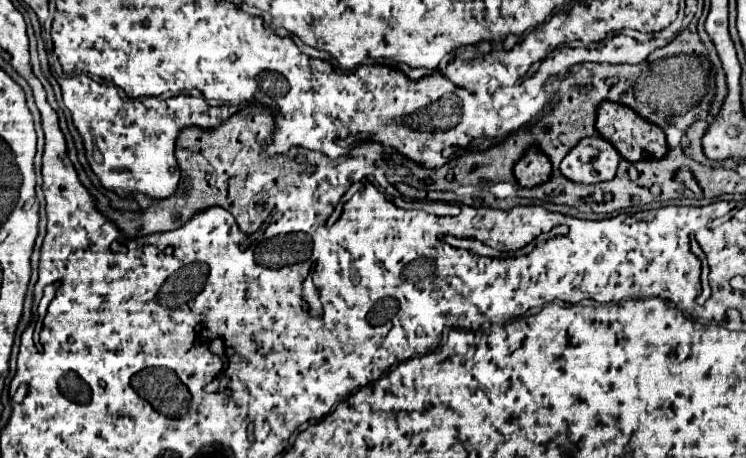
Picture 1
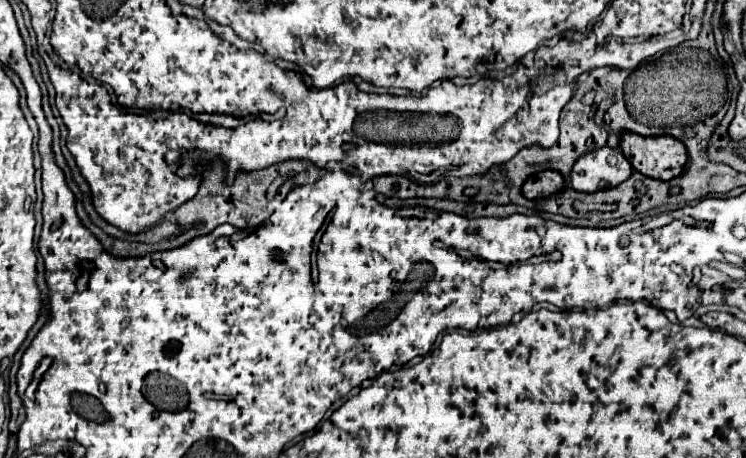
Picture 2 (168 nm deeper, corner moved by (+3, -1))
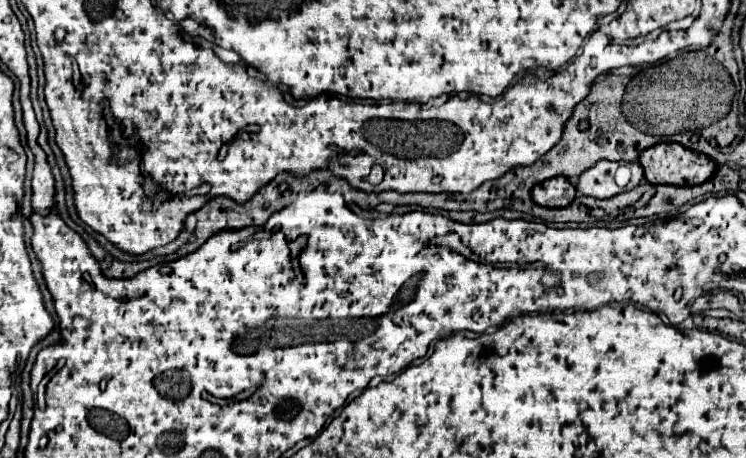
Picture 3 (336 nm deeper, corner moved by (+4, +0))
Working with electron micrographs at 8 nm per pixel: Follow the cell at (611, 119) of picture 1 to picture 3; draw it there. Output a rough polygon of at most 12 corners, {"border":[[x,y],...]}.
{"border":[[656,143],[638,163],[654,185],[700,185],[712,159]]}

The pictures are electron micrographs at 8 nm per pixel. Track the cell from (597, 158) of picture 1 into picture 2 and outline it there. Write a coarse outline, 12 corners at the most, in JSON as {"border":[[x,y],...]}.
{"border":[[593,150],[571,170],[577,192],[615,188],[633,174],[621,150]]}

